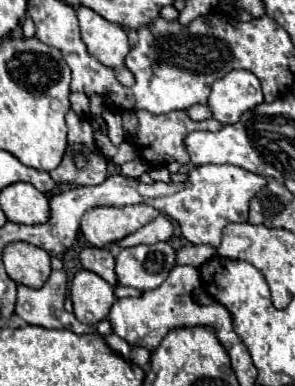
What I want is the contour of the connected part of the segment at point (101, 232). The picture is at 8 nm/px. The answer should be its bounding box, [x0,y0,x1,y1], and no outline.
[82,206,160,248]

